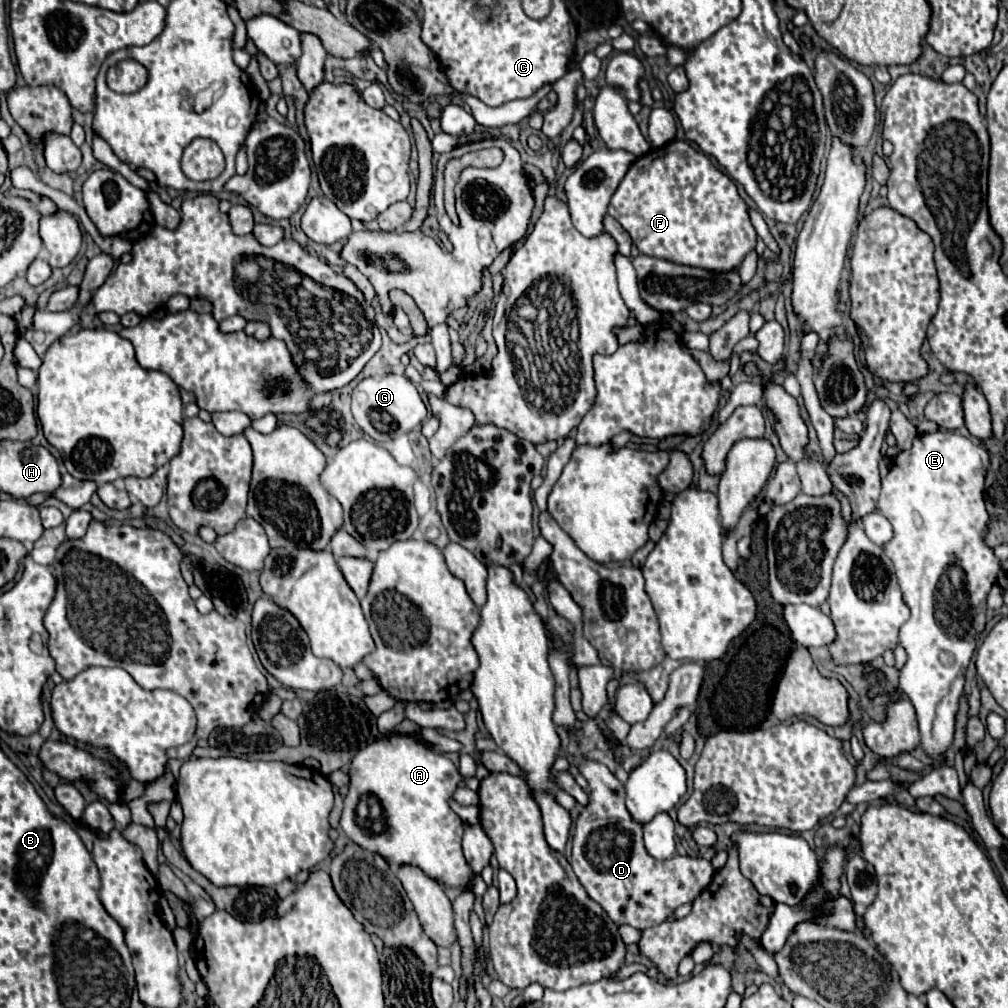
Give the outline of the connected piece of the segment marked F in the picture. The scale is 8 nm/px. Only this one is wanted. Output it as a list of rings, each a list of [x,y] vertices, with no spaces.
[[[672,140],[662,148],[664,150],[644,154],[630,166],[610,200],[608,214],[620,222],[620,226],[630,234],[632,244],[646,256],[714,272],[738,268],[744,256],[756,246],[756,230],[748,218],[746,202],[738,196],[734,182],[722,174],[708,156],[694,150],[684,140]]]

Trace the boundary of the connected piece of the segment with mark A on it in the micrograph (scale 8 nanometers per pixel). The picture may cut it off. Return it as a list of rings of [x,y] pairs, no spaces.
[[[388,734],[358,752],[350,762],[348,774],[348,796],[344,798],[344,812],[340,820],[340,828],[346,832],[348,838],[370,852],[378,852],[392,866],[412,864],[422,868],[430,878],[442,880],[444,884],[462,888],[472,884],[476,896],[482,896],[486,892],[488,886],[482,882],[480,876],[470,878],[470,868],[462,856],[460,842],[464,834],[464,822],[450,808],[450,798],[458,788],[462,776],[444,754],[436,754],[422,738]]]

